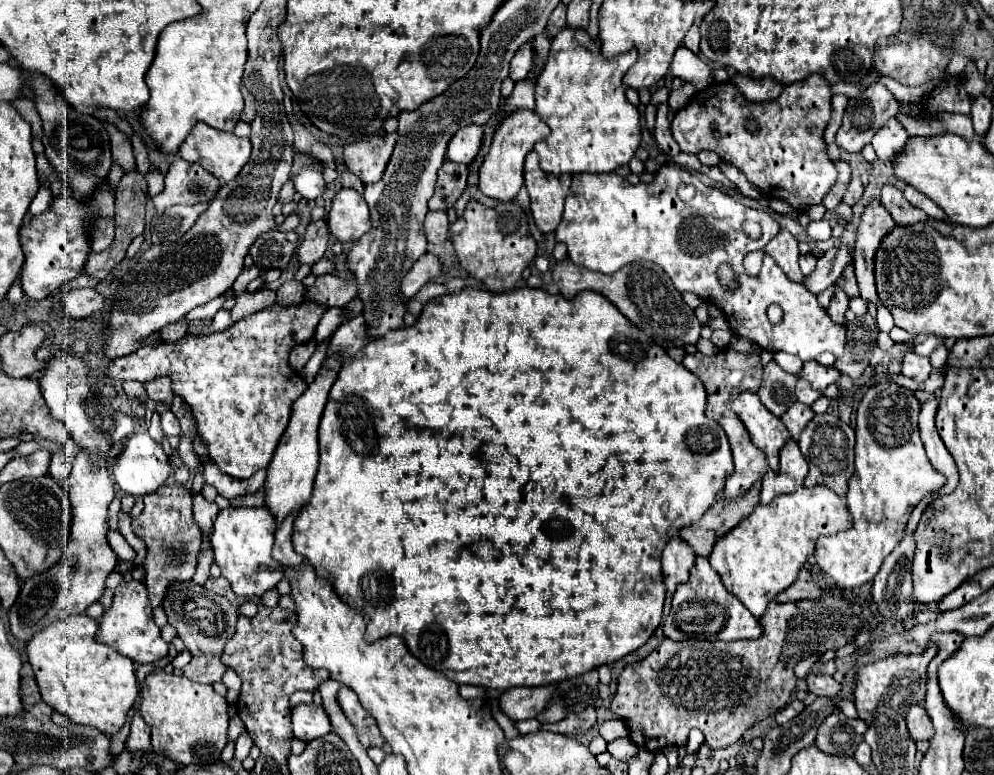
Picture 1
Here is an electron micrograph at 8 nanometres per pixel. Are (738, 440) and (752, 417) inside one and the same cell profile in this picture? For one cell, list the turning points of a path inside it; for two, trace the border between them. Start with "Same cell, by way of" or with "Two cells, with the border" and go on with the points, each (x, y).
Two cells, with the border (725, 407), (735, 412), (736, 416), (743, 422), (752, 444), (755, 447), (759, 447), (766, 455), (769, 469)

